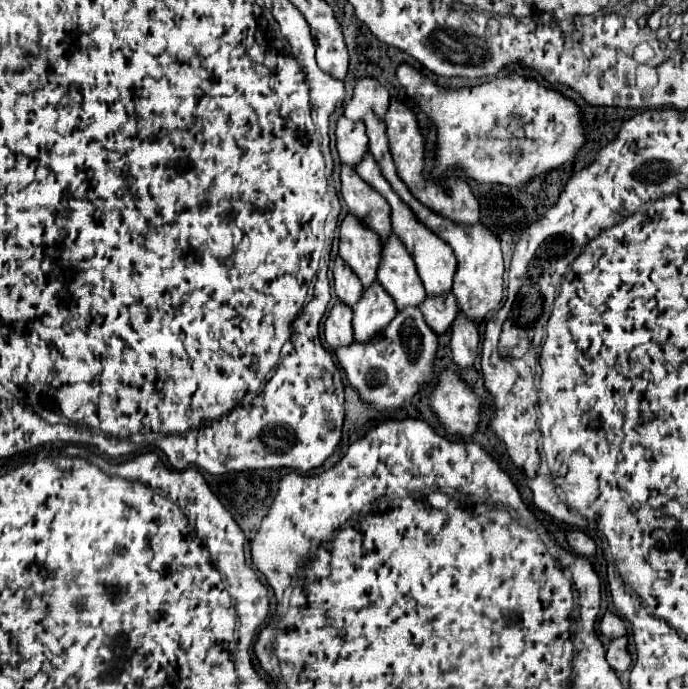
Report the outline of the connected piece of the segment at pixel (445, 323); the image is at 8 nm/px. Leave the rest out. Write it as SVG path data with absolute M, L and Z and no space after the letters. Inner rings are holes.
M451 291L447 295L439 295L439 299L427 295L427 299L419 305L419 309L425 315L427 325L439 335L451 327L453 319L459 313L459 307L455 303L455 295L451 295Z

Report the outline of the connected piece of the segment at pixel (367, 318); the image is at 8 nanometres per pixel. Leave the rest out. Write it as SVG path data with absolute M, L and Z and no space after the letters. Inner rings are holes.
M379 281L371 283L371 287L363 289L363 295L359 303L353 307L353 331L357 341L369 341L373 335L377 335L391 319L397 315L395 301L383 287L379 287Z

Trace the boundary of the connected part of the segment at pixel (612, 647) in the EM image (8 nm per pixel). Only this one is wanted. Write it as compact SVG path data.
M627 637L613 639L607 649L607 663L617 671L623 673L631 665L631 655L627 651Z

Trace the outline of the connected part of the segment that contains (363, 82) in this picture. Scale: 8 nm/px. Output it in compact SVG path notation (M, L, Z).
M367 77L357 81L351 99L345 103L345 115L351 121L363 121L365 113L371 109L377 117L383 119L387 113L387 107L389 107L387 89L379 81Z

